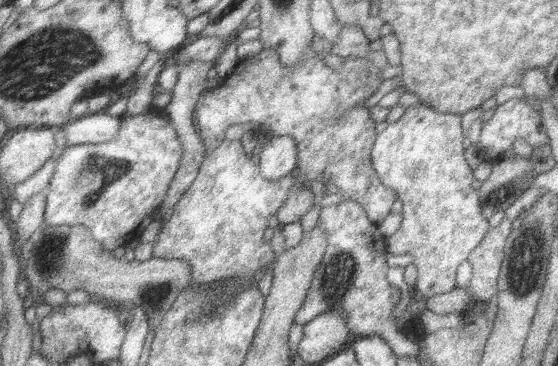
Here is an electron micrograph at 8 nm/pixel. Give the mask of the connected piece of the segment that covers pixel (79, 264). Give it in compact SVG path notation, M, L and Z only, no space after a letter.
M59 226L51 228L49 234L43 230L37 242L39 244L33 248L31 258L27 260L27 278L31 282L31 288L45 296L53 290L63 290L67 296L73 298L77 290L83 290L91 300L105 298L125 302L127 308L133 306L147 310L147 318L153 330L157 330L165 322L165 316L175 308L179 296L193 286L191 264L183 260L163 260L155 256L147 262L127 262L125 258L121 258L121 252L105 250L103 244L97 242L91 232L85 234L81 226Z

